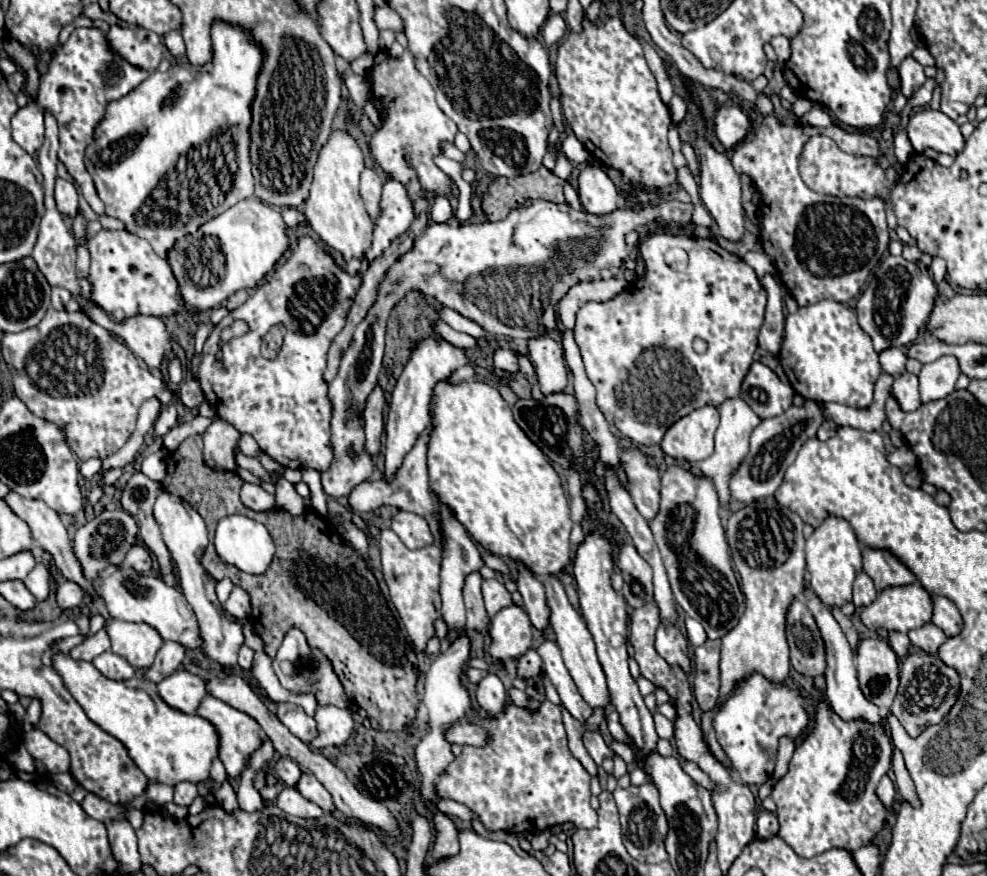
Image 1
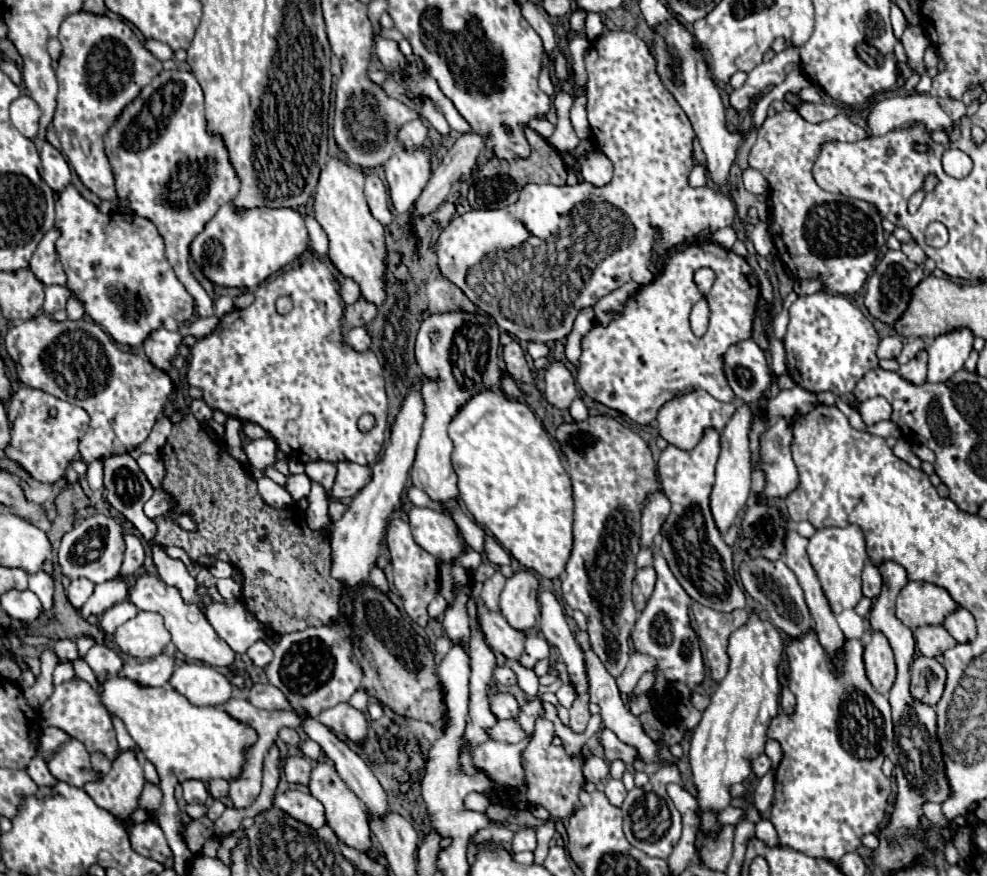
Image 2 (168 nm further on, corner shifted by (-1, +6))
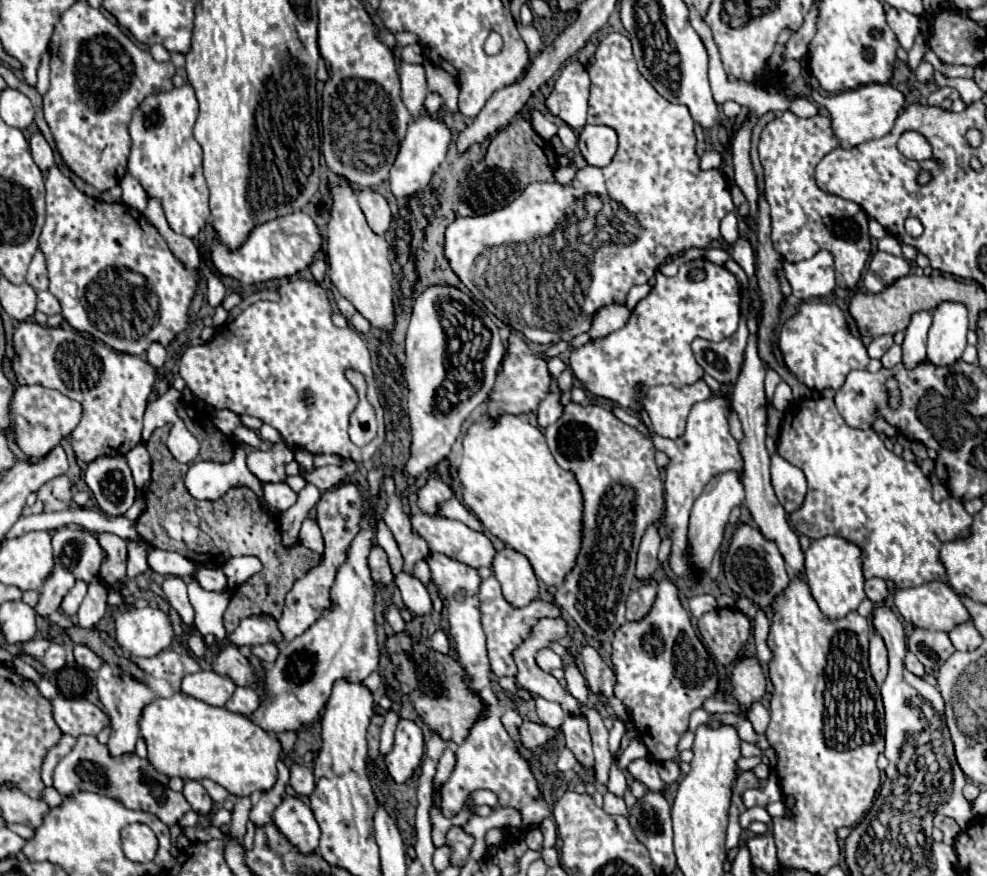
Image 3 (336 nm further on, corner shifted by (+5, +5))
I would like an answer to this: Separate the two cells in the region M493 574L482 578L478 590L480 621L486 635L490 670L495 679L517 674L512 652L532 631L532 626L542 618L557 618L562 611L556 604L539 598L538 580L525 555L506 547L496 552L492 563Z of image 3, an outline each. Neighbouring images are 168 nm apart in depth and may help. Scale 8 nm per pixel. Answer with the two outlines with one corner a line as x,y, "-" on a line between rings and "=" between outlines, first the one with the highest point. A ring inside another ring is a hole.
505,546
496,552
492,570
500,583
503,598
512,607
526,608
539,598
538,580
525,555
=
494,575
482,578
478,590
480,601
480,621
486,635
487,652
489,656
490,670
495,679
510,676
514,678
517,674
517,666
514,663
512,652
532,631
532,626
542,618
557,618
562,615
562,611
556,604
543,601
540,598
534,599
526,608
517,609
512,607
503,598
499,581

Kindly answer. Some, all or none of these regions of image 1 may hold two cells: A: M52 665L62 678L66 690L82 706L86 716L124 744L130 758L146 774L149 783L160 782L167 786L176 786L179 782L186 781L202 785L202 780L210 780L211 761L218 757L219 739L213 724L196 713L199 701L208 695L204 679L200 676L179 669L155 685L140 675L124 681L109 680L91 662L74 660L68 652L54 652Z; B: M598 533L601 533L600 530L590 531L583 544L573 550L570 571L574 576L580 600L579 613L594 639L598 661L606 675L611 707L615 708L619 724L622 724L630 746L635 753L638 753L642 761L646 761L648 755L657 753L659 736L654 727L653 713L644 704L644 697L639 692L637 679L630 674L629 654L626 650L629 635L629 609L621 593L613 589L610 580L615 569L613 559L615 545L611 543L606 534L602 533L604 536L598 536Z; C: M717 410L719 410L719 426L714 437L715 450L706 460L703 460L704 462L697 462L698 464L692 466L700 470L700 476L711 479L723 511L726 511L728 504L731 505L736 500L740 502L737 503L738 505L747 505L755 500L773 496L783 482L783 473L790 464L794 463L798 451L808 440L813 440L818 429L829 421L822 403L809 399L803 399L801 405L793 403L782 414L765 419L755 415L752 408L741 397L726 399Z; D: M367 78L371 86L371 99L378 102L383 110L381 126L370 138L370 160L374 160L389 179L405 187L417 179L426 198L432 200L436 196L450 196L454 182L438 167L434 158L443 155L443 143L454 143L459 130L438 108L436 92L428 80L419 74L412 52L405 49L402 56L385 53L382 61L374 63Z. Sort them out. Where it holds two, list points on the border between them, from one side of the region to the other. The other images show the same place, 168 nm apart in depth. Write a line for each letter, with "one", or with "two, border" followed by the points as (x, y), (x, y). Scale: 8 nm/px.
A: two, border (155, 685), (154, 691), (169, 707), (185, 713), (195, 713)
B: one
C: two, border (761, 419), (751, 431), (746, 455), (727, 477), (726, 486), (732, 502)
D: one

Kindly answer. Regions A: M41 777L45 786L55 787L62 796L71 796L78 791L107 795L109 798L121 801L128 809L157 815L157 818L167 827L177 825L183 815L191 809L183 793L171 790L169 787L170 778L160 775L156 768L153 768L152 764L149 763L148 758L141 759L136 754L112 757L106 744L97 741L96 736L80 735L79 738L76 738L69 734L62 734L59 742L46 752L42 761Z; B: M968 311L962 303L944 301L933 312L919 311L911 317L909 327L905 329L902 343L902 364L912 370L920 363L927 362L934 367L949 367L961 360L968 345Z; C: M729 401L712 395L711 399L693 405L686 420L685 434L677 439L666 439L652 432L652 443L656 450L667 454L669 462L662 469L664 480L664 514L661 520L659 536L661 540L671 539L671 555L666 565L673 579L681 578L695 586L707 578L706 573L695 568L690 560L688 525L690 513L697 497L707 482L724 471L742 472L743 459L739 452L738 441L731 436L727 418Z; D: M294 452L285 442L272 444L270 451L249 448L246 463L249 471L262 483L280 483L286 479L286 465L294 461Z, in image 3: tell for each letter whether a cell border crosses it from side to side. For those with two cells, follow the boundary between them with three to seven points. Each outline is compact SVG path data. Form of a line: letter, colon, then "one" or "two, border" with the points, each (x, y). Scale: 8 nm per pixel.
A: two, border (76, 738), (70, 750), (54, 767), (51, 775), (52, 785)
B: two, border (932, 312), (927, 332), (926, 359)
C: one
D: one

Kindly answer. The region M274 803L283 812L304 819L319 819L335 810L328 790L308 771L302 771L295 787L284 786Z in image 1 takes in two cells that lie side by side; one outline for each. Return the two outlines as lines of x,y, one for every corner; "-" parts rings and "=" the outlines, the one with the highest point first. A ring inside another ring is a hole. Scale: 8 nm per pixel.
302,771
301,778
295,787
304,798
318,804
322,810
325,810
326,814
331,814
335,810
332,796
330,796
328,790
324,789
323,784
317,780
312,772
=
284,786
274,803
283,812
297,818
319,819
326,814
318,804
304,798
296,787

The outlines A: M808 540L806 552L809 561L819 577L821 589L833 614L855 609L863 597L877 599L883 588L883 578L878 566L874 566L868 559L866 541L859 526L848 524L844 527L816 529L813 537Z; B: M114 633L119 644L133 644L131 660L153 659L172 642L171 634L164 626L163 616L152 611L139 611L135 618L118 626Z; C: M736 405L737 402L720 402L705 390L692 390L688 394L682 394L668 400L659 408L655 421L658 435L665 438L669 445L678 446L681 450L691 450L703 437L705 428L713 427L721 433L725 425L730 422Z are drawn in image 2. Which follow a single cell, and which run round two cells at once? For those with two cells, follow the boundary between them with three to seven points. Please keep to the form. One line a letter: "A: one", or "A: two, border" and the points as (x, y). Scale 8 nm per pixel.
A: two, border (868, 559), (861, 573), (861, 591), (864, 596)
B: one
C: one

